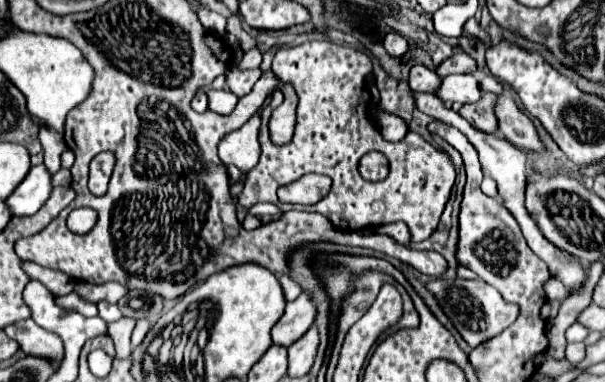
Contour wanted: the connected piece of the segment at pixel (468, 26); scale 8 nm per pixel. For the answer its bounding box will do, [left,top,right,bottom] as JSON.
[463,17,490,46]

